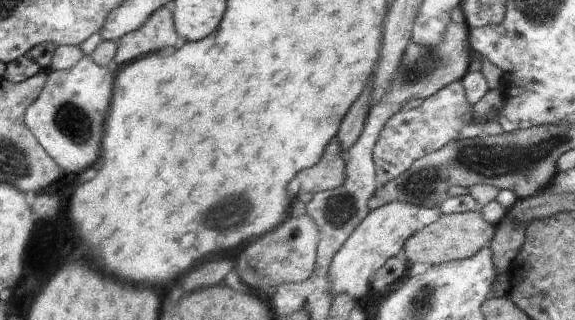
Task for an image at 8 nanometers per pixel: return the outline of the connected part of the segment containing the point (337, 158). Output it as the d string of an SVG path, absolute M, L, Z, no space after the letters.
M337 137L327 144L317 168L307 168L297 174L301 192L318 193L339 188L345 180L344 152Z

